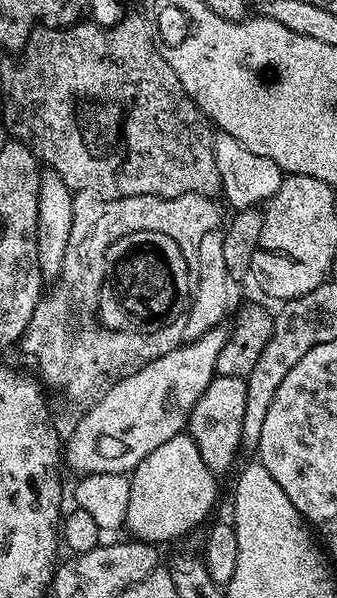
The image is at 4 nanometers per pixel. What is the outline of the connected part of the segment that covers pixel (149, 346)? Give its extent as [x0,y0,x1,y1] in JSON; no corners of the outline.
[18,192,221,405]

